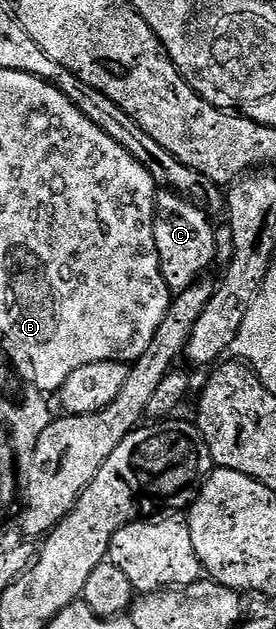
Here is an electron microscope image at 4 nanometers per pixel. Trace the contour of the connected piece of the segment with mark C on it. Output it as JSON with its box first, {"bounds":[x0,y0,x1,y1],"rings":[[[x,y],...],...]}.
{"bounds":[154,190,216,293],"rings":[[[167,190],[157,191],[154,242],[158,246],[160,273],[173,293],[181,292],[205,275],[216,258],[216,229],[213,221],[185,197]]]}

